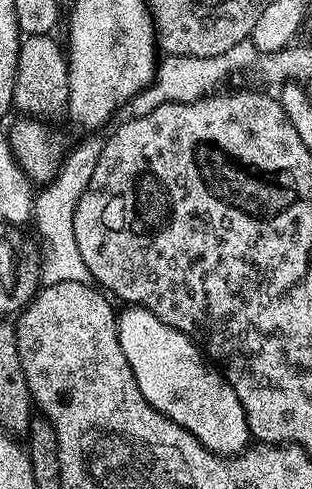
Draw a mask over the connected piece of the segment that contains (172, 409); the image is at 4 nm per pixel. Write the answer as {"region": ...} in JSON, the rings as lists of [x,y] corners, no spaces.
{"region":[[[130,306],[125,311],[117,317],[118,341],[124,358],[132,366],[140,394],[144,394],[157,412],[163,412],[172,422],[191,432],[209,452],[237,456],[246,451],[252,440],[248,418],[225,375],[189,336],[160,322],[147,308]]]}

